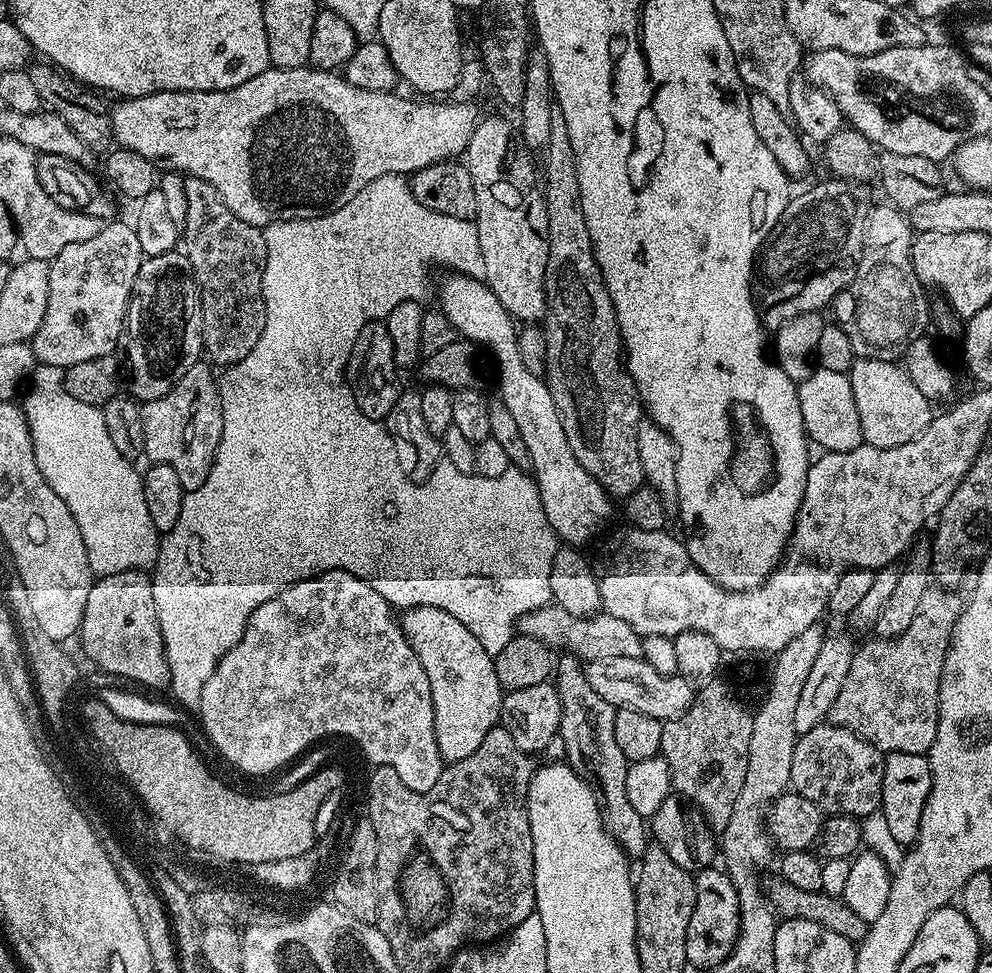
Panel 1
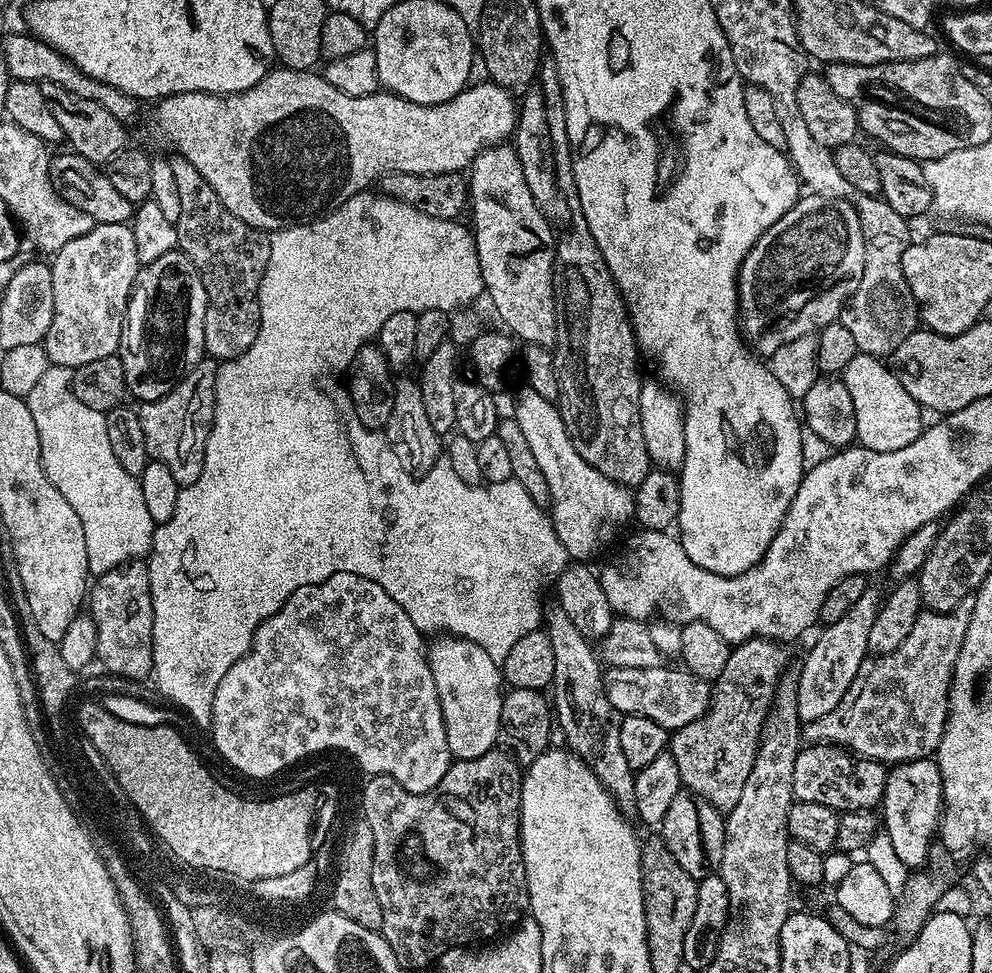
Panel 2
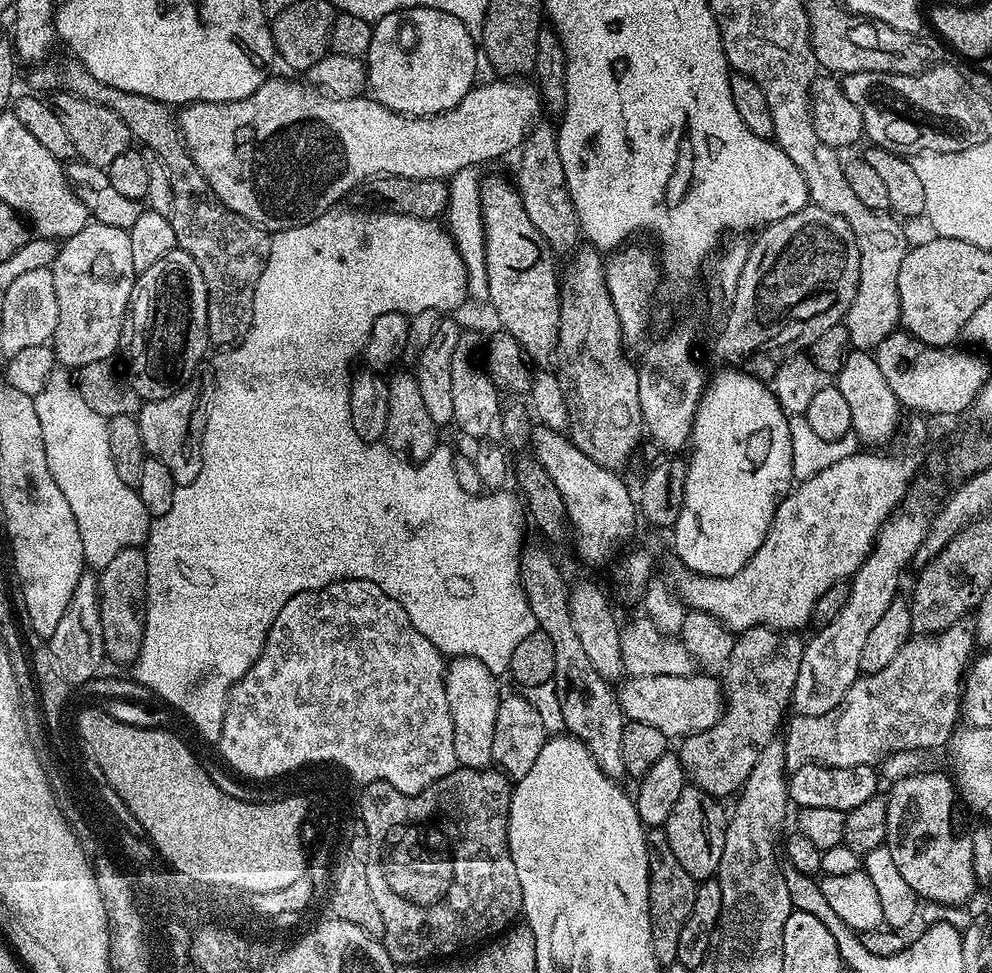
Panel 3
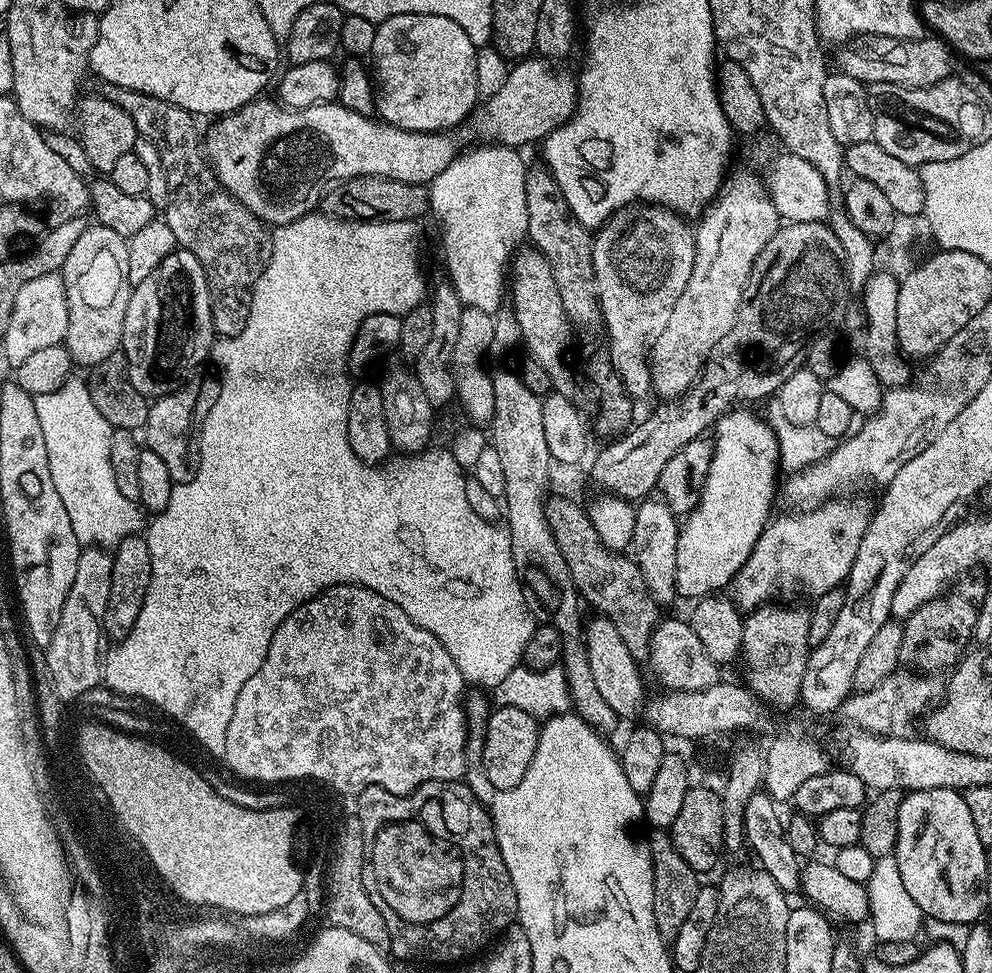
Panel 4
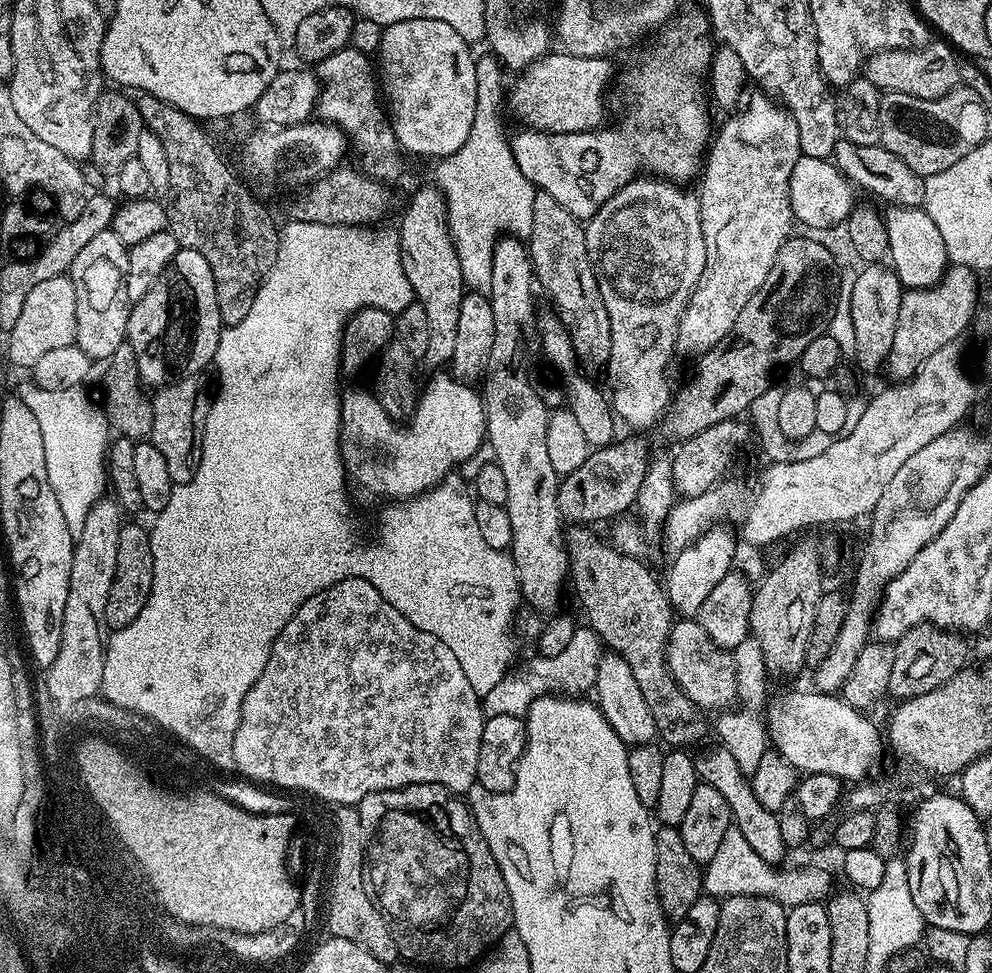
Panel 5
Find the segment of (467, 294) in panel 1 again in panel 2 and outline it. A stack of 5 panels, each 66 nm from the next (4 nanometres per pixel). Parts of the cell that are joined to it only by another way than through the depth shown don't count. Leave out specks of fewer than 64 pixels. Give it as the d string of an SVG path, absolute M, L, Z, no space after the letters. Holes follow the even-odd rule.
M521 388L514 419L550 486L550 515L558 542L562 542L566 554L573 561L591 561L591 556L598 555L615 538L616 531L627 520L633 519L636 510L633 493L623 484L615 484L606 478L606 474L598 474L598 470L594 470L594 466L574 450L574 442L570 442L559 407L553 401L544 400L542 394L533 388Z

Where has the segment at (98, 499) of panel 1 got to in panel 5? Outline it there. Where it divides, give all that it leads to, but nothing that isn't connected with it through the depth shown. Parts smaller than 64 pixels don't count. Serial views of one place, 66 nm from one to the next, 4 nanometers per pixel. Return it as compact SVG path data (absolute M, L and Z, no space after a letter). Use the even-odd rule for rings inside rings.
M29 383L28 388L19 389L21 400L30 406L38 427L42 430L42 446L46 450L46 474L62 506L66 526L70 526L73 537L82 534L86 516L92 506L105 495L108 484L106 461L110 443L110 425L101 405L96 404L84 393L83 387L66 390L42 390L37 384Z

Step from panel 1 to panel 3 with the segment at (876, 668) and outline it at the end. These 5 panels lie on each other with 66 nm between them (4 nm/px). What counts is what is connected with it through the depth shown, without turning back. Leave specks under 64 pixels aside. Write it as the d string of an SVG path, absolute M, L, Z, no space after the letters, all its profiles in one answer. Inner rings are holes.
M968 622L952 624L935 634L917 635L905 642L883 670L857 676L834 710L817 716L793 715L782 736L785 769L807 764L872 766L893 752L923 753L926 748L945 747L961 719L962 681L974 656L972 644L974 628Z

